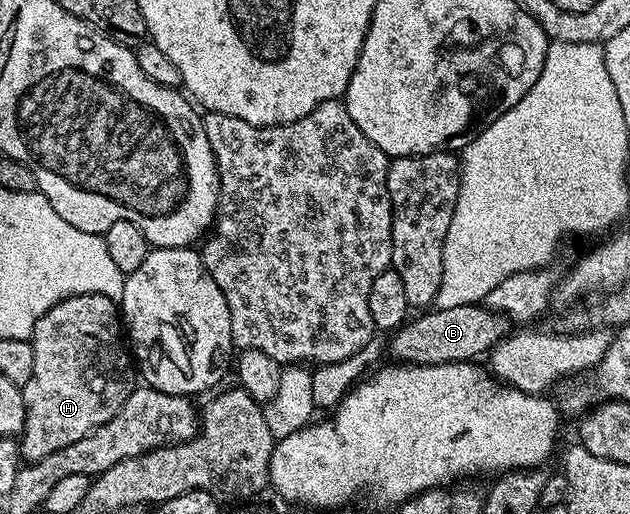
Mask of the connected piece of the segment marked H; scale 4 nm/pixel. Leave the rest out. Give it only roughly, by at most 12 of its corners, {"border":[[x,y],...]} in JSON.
{"border":[[72,295],[35,323],[22,459],[109,422],[137,387],[120,309]]}

